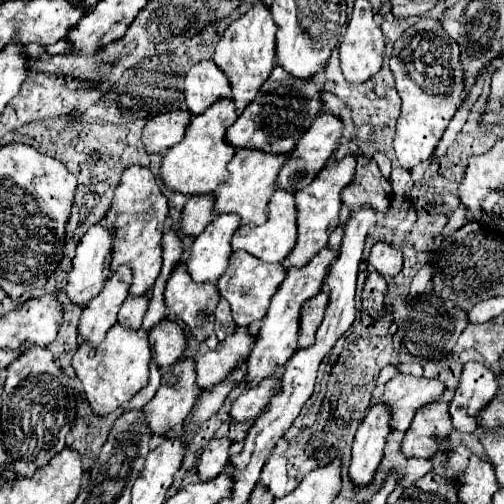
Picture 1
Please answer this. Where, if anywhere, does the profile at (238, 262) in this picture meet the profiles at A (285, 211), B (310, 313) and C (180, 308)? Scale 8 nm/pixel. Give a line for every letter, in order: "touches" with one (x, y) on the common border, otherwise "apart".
A: touches (257, 257)
B: apart
C: touches (217, 291)

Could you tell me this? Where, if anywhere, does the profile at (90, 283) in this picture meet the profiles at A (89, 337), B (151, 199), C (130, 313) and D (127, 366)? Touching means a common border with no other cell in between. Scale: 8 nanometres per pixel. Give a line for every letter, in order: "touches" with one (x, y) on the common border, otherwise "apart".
A: touches (99, 293)
B: touches (111, 245)
C: apart
D: apart

